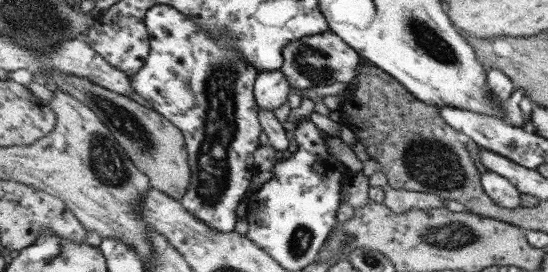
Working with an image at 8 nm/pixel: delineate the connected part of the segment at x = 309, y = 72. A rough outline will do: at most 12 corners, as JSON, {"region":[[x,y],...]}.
{"region":[[329,28],[288,43],[299,90],[351,83],[358,53]]}

